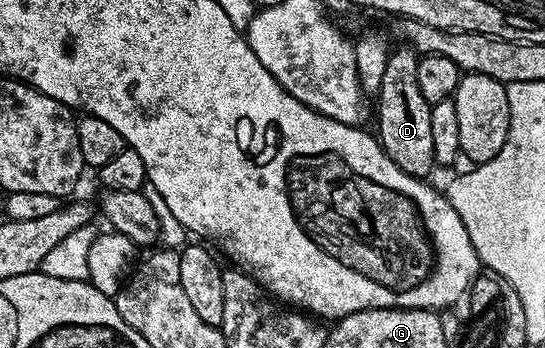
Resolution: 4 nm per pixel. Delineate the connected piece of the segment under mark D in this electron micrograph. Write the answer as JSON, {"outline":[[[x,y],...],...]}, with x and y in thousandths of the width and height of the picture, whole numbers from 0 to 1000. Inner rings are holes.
{"outline":[[[730,132],[716,152],[705,190],[705,224],[690,279],[694,296],[694,368],[690,388],[701,428],[741,489],[769,511],[787,509],[787,494],[800,483],[793,443],[793,339],[789,302],[771,270],[771,236],[763,236],[763,190],[769,152],[750,132]]]}

